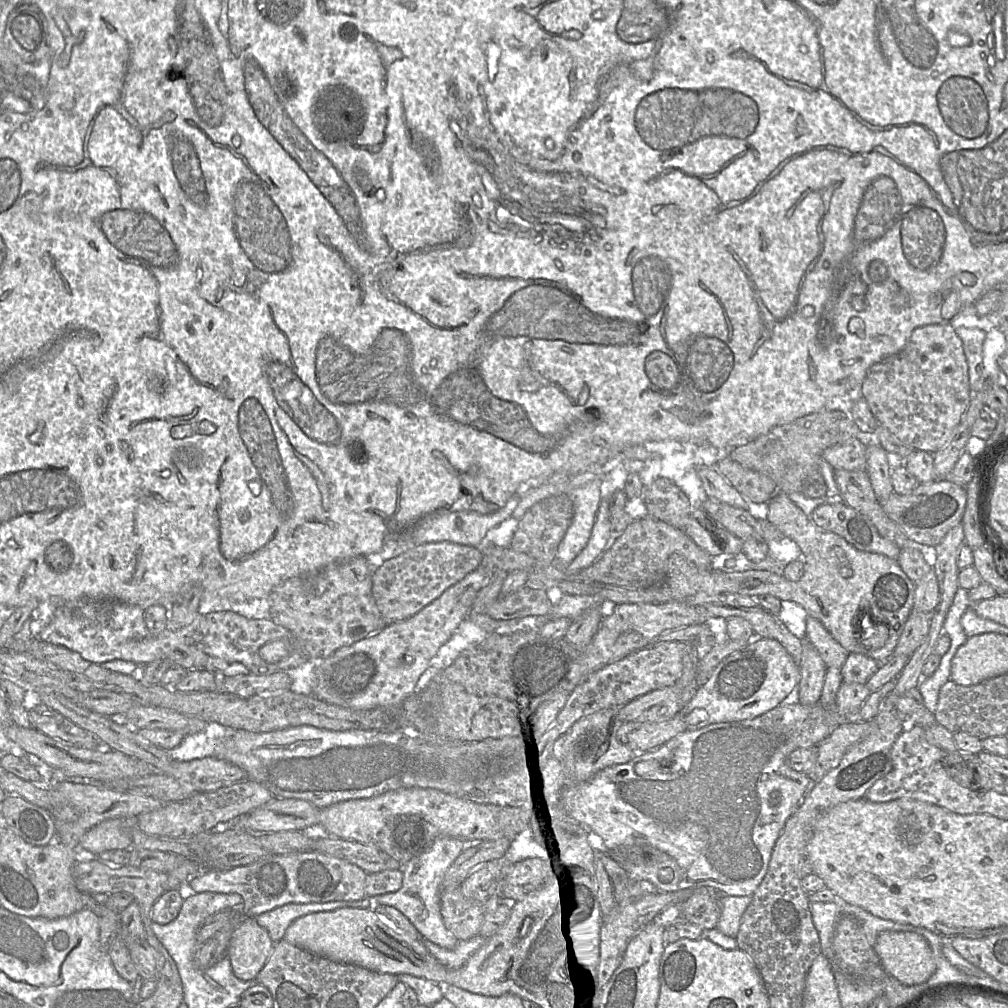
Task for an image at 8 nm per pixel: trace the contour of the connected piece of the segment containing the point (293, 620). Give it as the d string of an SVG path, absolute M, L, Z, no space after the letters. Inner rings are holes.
M358 556L331 563L313 573L289 578L267 596L270 619L290 630L299 639L308 660L323 660L336 650L362 640L387 625L372 596L372 575L375 568L369 565L364 556Z

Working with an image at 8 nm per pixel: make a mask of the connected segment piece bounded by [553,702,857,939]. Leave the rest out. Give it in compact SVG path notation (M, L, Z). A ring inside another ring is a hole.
M797 702L797 703L788 703L785 705L780 704L776 706L775 708L773 708L772 710L769 710L768 712L760 716L757 716L753 719L732 721L732 722L719 722L719 723L710 724L698 730L693 730L693 731L686 730L685 732L678 734L677 736L670 739L665 744L661 745L659 749L655 752L647 752L644 754L635 755L629 762L625 764L619 764L619 765L604 768L603 770L598 772L596 775L594 775L590 780L581 784L578 784L576 786L573 786L566 791L562 791L557 798L554 798L554 801L553 801L553 815L555 817L554 819L556 821L574 821L578 823L580 826L585 826L592 834L596 836L596 838L599 838L601 840L603 850L605 852L609 852L609 855L612 856L614 860L616 860L621 865L621 867L627 872L629 878L632 881L642 881L642 880L649 881L658 889L658 891L662 891L662 892L674 892L674 891L679 891L679 890L683 890L687 888L697 888L697 887L711 887L711 888L716 889L717 892L721 894L720 895L721 913L720 913L720 917L716 925L716 928L723 934L736 939L736 936L739 931L742 915L744 914L747 906L750 904L752 900L751 896L754 894L754 892L756 891L757 887L759 886L759 884L761 883L761 881L763 880L767 872L774 845L776 841L778 840L778 838L780 837L782 831L784 830L786 822L788 821L790 816L793 814L793 812L796 810L801 800L807 793L807 788L809 786L810 778L808 777L807 773L793 770L787 763L788 756L796 749L817 746L821 741L827 738L838 726L840 726L842 723L848 720L857 720L857 719L847 719L846 717L840 715L836 706L830 706L829 708L824 708L819 702L814 705L802 705L799 702ZM650 760L658 761L660 762L662 766L665 766L665 767L662 767L662 773L652 772L652 773L648 773L642 776L638 774L635 770L635 765L639 762L650 761Z

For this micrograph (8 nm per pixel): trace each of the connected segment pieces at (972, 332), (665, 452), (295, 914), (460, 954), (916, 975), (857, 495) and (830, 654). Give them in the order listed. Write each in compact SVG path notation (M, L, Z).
M958 327L955 331L962 341L968 364L969 385L973 391L973 386L975 386L982 375L983 344L986 332L978 328L965 327Z
M662 441L644 443L652 452L651 458L644 460L644 467L638 472L644 488L649 487L658 478L667 478L674 482L688 497L693 508L701 508L709 498L698 476L698 468L701 466L716 467L718 462L728 456L731 449L718 449L707 443L689 443L680 441Z
M371 898L359 901L333 901L326 903L289 903L255 917L257 923L265 928L274 943L284 939L287 928L300 917L311 913L333 911L339 908L370 908Z
M477 935L467 940L458 941L454 948L442 948L428 940L421 940L428 951L444 966L451 969L462 967L469 957L475 953L488 938Z
M881 932L874 950L885 972L907 986L926 982L936 970L927 940L914 932Z
M834 469L834 476L844 503L866 515L882 537L895 543L900 549L922 548L922 545L910 540L898 524L886 515L866 471Z
M808 615L805 638L816 648L827 668L841 669L849 653L816 618Z

